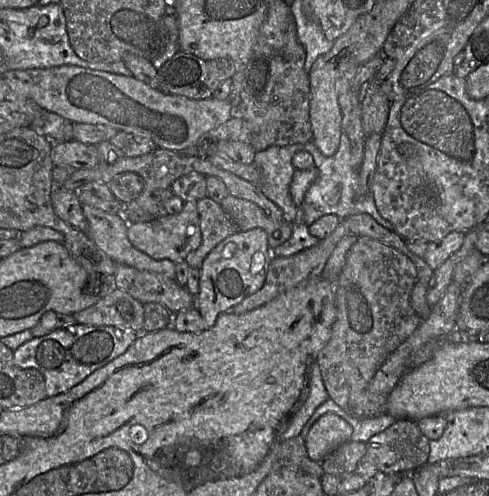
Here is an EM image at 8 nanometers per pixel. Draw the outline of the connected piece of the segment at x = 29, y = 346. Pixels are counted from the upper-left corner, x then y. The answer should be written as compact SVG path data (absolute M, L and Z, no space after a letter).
M76 323L41 337L33 337L14 350L13 360L20 369L38 370L45 379L47 397L54 397L70 390L95 370L125 353L137 338L132 329Z

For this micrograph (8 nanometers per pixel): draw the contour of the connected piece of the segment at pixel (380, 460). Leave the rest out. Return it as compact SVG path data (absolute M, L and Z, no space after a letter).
M400 419L383 432L369 439L364 457L368 457L368 460L377 468L378 473L404 475L428 464L429 454L429 439L418 428L416 421Z

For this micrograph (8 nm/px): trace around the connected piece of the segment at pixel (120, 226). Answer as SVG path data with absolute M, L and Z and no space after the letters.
M82 205L82 210L88 221L87 237L102 250L116 264L123 264L138 270L161 274L167 278L175 279L175 263L168 260L155 260L136 249L129 241L127 230L129 223L123 214L111 214L90 205Z

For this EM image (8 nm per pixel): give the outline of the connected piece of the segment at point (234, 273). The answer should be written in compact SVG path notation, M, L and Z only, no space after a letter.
M261 228L238 231L210 251L200 269L199 293L196 296L196 308L205 321L206 329L216 323L221 313L231 311L263 287L272 256L267 233Z

